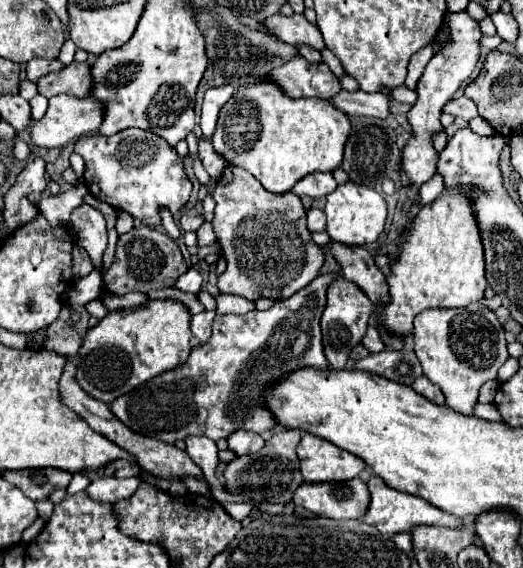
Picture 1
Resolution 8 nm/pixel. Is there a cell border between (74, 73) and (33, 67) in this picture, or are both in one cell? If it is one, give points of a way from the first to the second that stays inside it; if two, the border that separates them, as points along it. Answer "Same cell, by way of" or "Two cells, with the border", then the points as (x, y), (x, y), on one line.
Two cells, with the border (37, 83), (38, 80), (42, 78), (42, 76), (47, 76), (48, 74), (54, 72), (60, 72), (61, 69), (64, 69), (65, 65)

